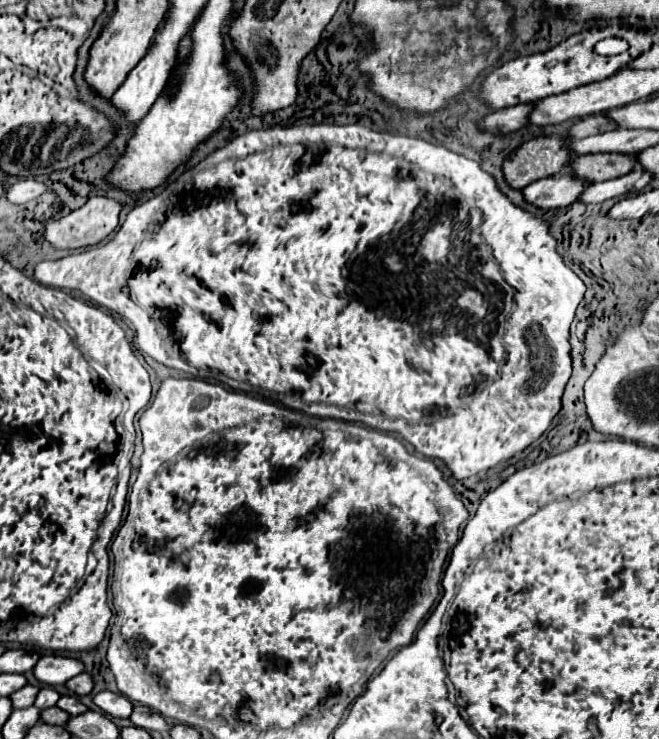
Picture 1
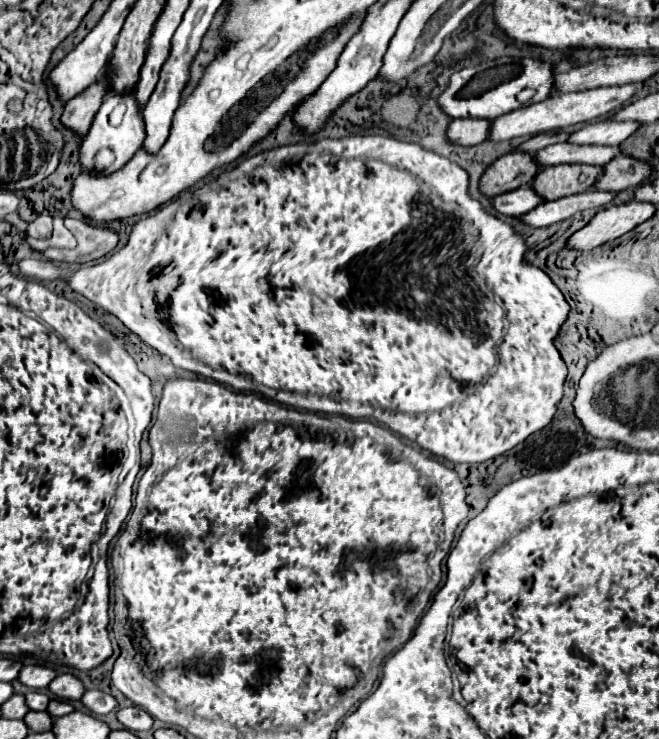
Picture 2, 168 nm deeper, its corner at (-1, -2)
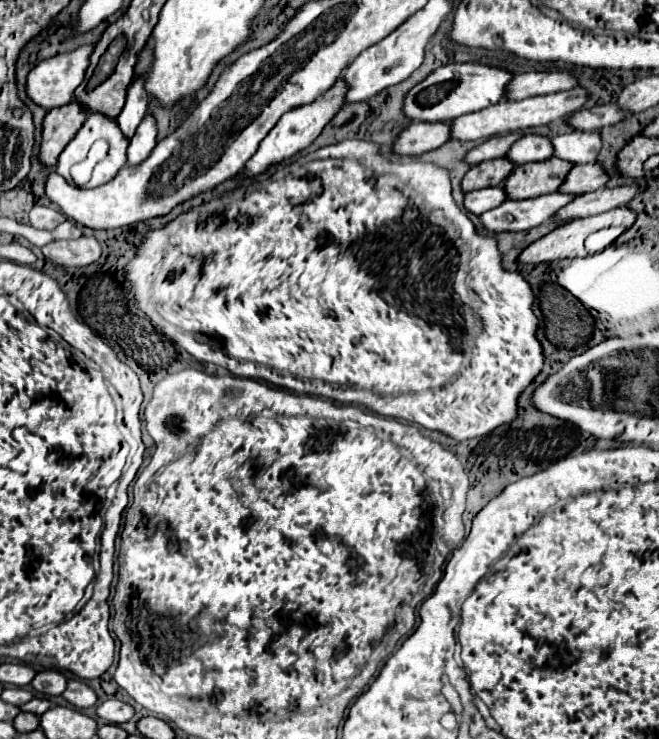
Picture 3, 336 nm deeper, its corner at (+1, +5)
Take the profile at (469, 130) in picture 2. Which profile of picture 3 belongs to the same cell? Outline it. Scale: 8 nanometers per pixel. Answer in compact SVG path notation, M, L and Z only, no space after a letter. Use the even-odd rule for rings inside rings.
M412 123L404 129L394 145L396 153L404 155L420 155L424 151L436 149L452 139L452 129L448 123Z

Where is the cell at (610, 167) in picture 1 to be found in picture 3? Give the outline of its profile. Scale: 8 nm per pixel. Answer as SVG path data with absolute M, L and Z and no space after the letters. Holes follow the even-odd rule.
M558 157L538 163L526 163L522 167L516 167L514 173L510 173L504 183L504 189L508 193L508 199L530 199L554 193L560 189L570 169L572 163L562 161Z

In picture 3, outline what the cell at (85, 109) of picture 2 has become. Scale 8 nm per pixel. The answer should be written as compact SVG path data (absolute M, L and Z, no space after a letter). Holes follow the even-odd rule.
M70 101L58 109L52 109L44 117L44 131L42 131L42 145L40 145L40 159L44 165L56 165L64 147L74 139L78 129L86 121L84 105L78 101Z

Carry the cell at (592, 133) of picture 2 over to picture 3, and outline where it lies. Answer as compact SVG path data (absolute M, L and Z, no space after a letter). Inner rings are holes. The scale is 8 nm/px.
M570 131L558 137L552 137L554 141L554 157L570 161L574 165L596 161L596 155L602 147L602 137L598 131Z

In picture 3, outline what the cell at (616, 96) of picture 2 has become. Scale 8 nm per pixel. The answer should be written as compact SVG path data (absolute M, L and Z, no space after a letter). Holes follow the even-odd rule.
M578 85L572 91L560 91L560 93L540 95L540 97L528 97L528 99L522 99L522 101L504 99L498 105L492 105L492 107L486 107L482 111L476 111L476 113L456 117L450 123L452 139L478 141L478 139L490 139L492 135L504 135L508 131L522 131L522 129L530 129L530 127L536 127L536 125L546 125L546 123L552 123L556 119L564 119L564 117L576 113L578 109L582 109L582 105L586 103L588 97L590 97L590 91Z

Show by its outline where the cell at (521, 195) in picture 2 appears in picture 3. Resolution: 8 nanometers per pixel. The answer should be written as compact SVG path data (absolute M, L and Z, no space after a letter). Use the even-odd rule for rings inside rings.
M486 187L486 189L480 189L480 191L470 191L466 193L466 199L464 199L464 205L468 211L476 213L476 215L482 215L484 211L490 211L490 209L496 209L498 205L502 205L504 201L508 199L504 187Z

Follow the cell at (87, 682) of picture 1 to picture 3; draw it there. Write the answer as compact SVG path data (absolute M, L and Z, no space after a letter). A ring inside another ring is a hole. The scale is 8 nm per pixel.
M40 671L32 681L34 691L42 695L62 695L66 691L66 685L68 681L60 671Z

